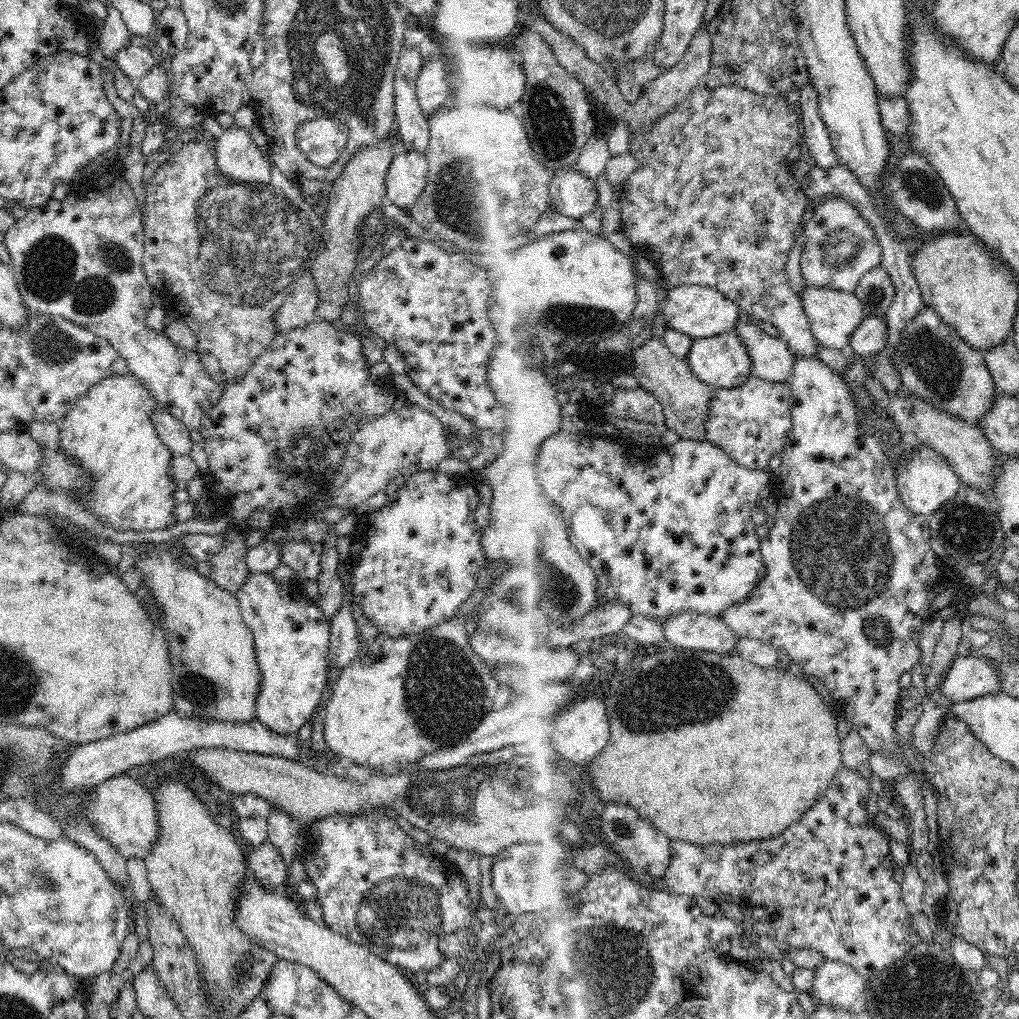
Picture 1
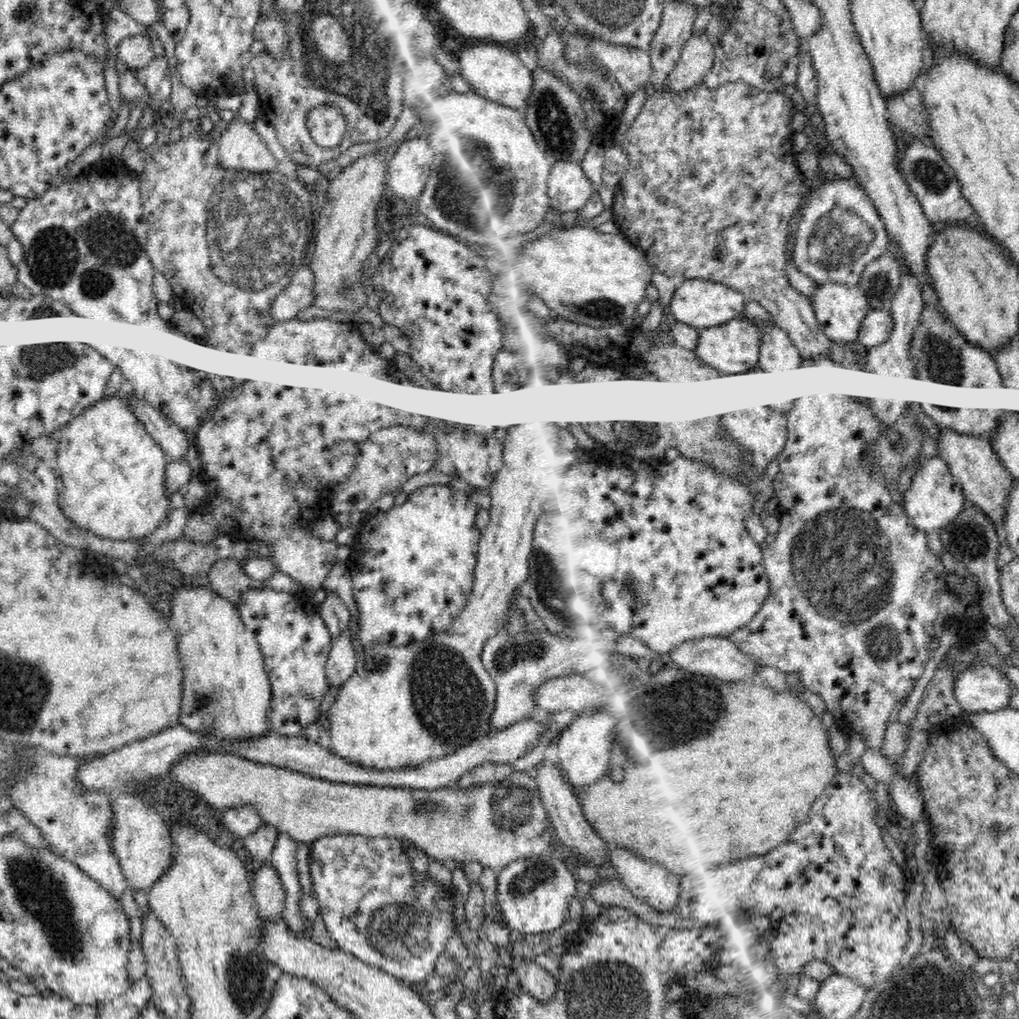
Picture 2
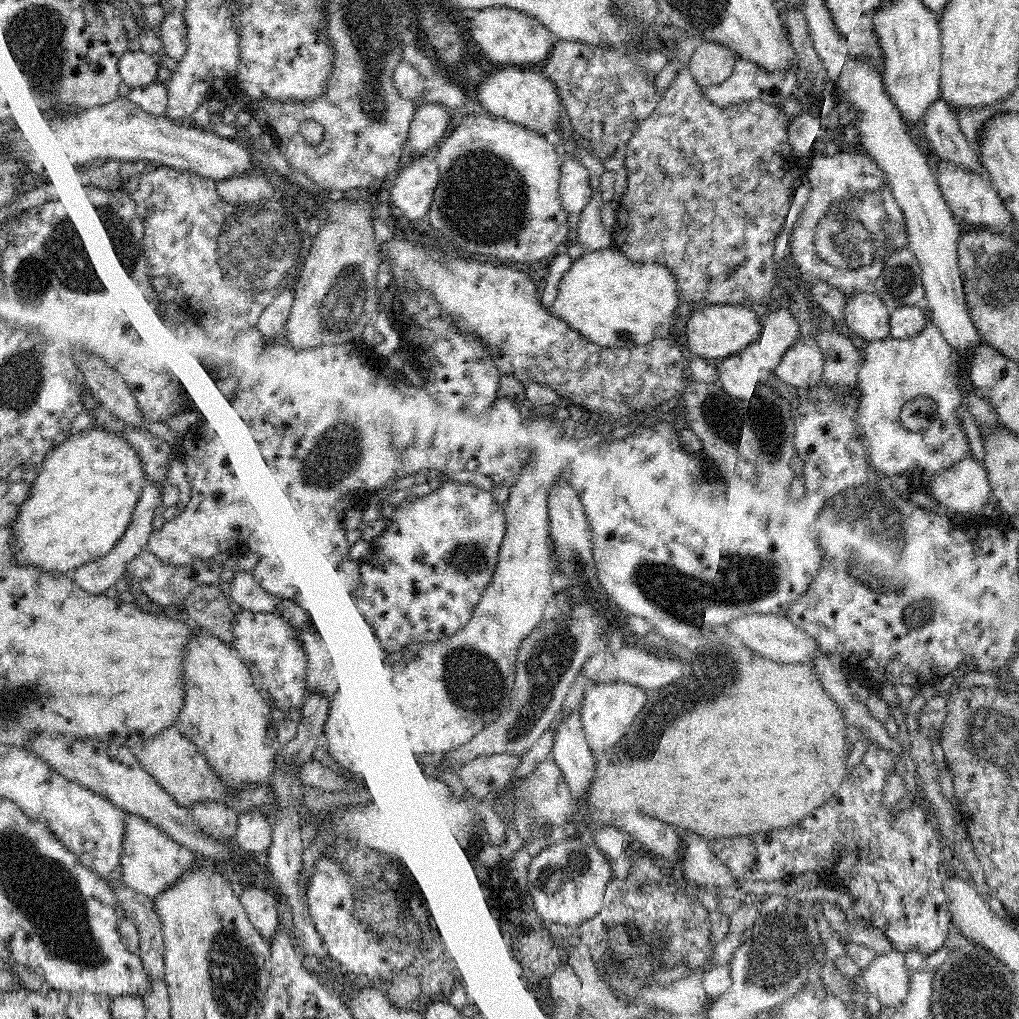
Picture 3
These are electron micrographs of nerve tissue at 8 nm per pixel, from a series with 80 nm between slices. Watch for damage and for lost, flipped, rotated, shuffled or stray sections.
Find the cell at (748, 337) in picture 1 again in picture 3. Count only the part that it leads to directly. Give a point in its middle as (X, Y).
(803, 364)

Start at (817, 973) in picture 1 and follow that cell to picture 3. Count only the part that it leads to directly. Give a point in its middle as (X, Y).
(886, 978)

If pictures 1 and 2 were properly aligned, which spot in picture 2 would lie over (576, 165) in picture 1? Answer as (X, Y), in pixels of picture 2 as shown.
(575, 162)

